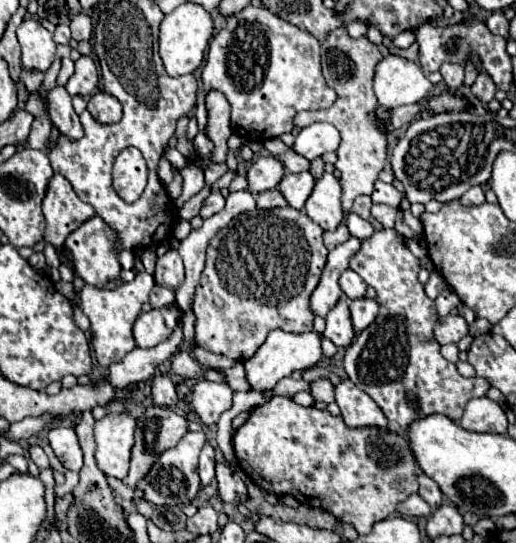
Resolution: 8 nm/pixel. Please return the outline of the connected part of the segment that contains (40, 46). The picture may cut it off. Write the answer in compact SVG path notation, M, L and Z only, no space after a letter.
M25 19L17 29L17 39L21 45L21 61L25 69L47 71L55 59L53 35L37 21Z

